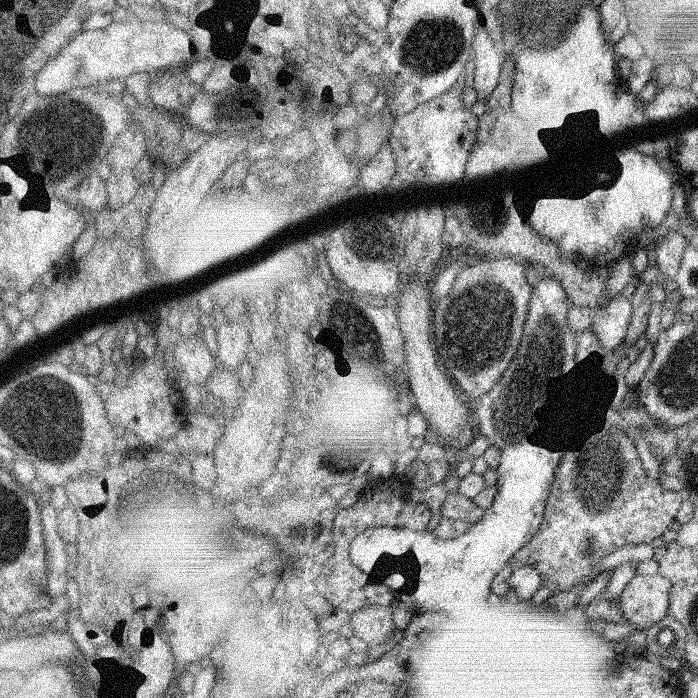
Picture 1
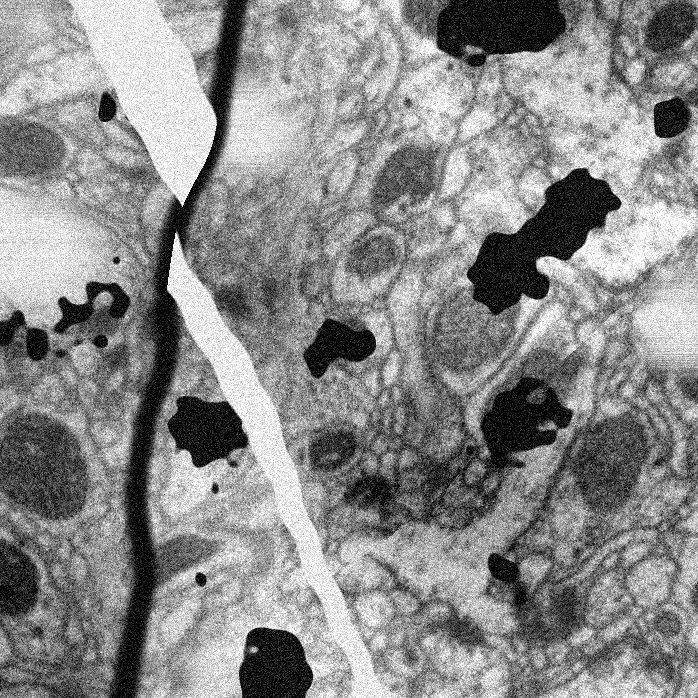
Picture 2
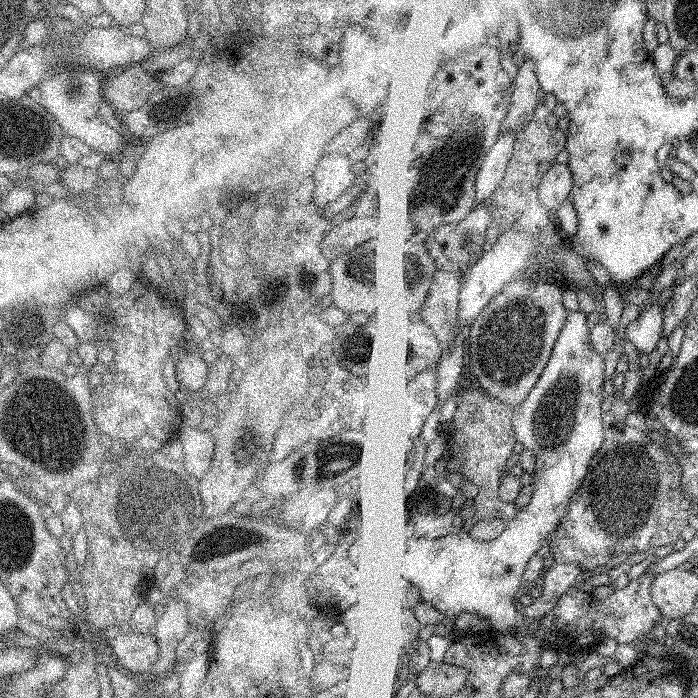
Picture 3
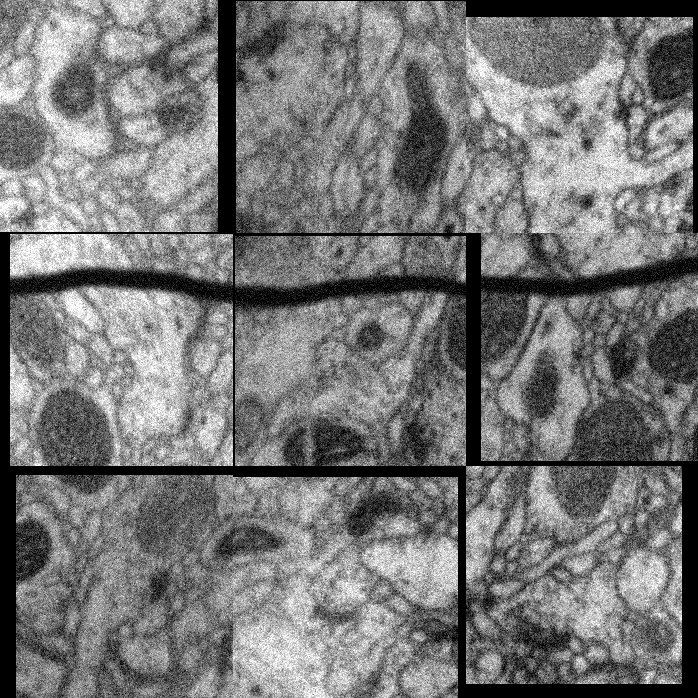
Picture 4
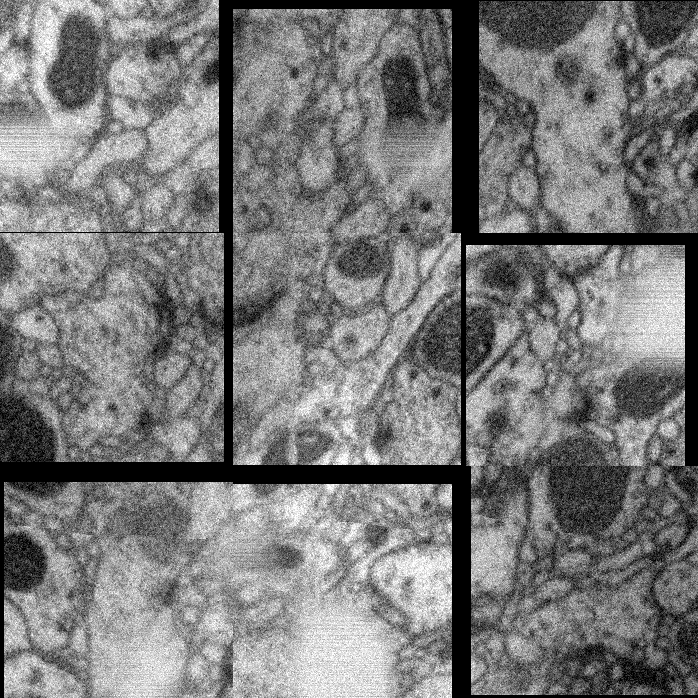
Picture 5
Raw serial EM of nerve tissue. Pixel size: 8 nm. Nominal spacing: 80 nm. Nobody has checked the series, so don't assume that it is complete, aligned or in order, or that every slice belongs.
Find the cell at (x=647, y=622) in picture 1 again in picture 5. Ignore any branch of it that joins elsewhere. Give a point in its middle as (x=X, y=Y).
(x=679, y=590)

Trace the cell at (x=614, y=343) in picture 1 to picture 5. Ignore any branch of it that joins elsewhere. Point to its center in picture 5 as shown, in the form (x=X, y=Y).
(x=601, y=289)

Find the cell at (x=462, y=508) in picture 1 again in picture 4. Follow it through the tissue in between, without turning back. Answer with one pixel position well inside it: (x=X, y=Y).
(x=456, y=431)

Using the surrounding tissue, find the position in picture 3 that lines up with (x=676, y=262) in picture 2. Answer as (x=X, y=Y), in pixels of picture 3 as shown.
(x=665, y=275)

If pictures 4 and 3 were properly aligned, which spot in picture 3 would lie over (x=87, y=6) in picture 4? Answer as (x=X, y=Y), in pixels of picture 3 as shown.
(x=85, y=6)

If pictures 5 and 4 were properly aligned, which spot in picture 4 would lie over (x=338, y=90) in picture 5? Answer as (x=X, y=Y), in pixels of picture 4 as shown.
(x=364, y=87)

